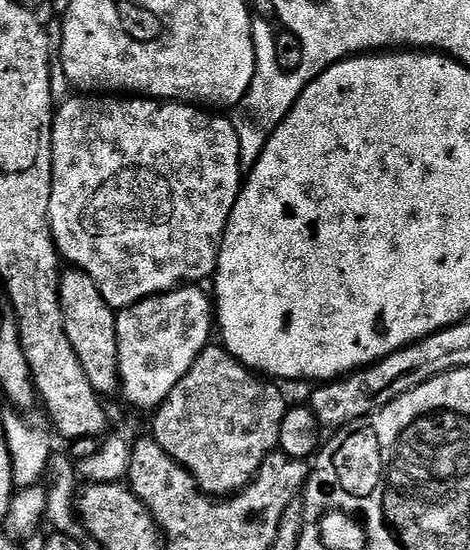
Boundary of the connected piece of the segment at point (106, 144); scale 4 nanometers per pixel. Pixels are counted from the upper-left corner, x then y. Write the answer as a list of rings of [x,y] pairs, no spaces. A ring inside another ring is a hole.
[[[95,93],[92,99],[71,99],[68,103],[60,102],[55,112],[55,125],[51,128],[51,148],[53,149],[53,185],[51,186],[51,235],[59,249],[60,256],[67,259],[68,264],[90,276],[98,285],[100,293],[107,304],[113,309],[126,309],[148,299],[150,295],[162,295],[172,290],[184,281],[203,281],[206,277],[214,276],[219,265],[219,248],[223,235],[227,231],[227,222],[239,199],[240,190],[245,182],[245,153],[237,153],[237,167],[219,163],[215,165],[213,157],[203,157],[197,153],[197,147],[185,147],[191,139],[185,139],[189,133],[193,115],[189,113],[192,106],[187,101],[160,101],[150,97],[116,97],[111,93]]]

